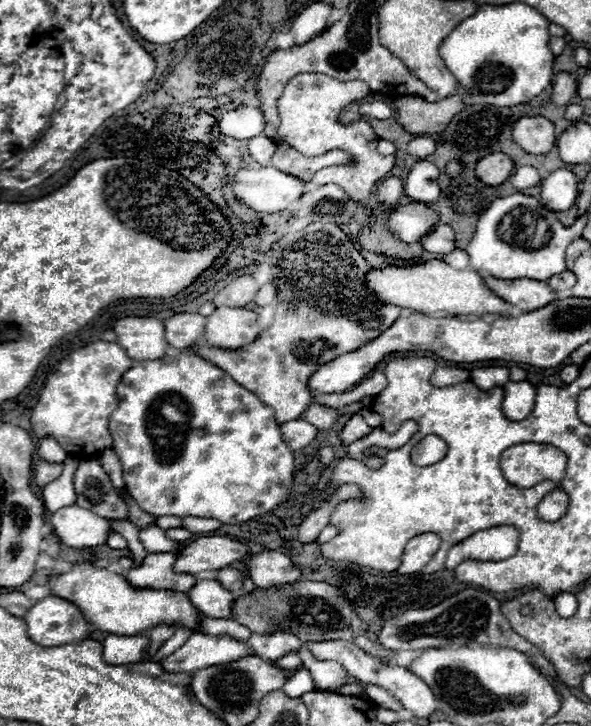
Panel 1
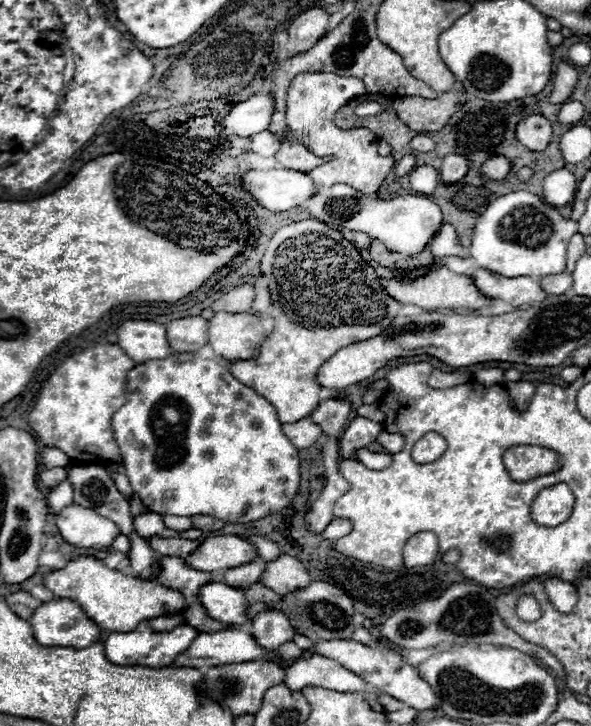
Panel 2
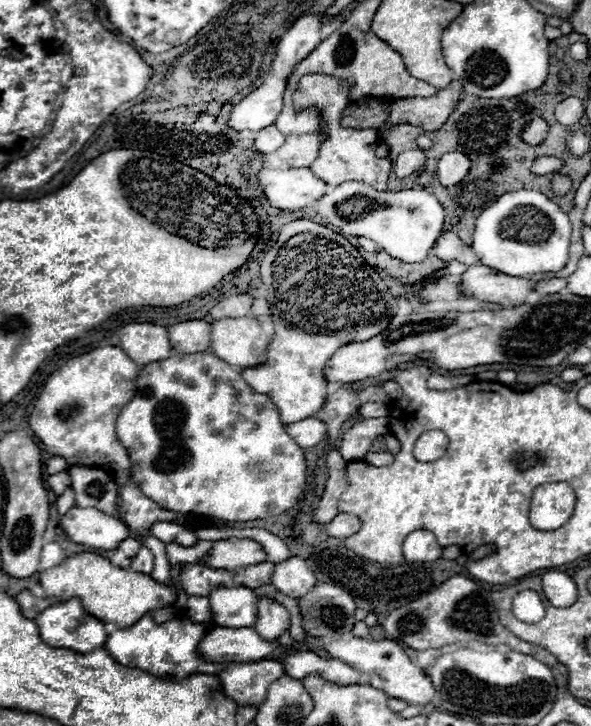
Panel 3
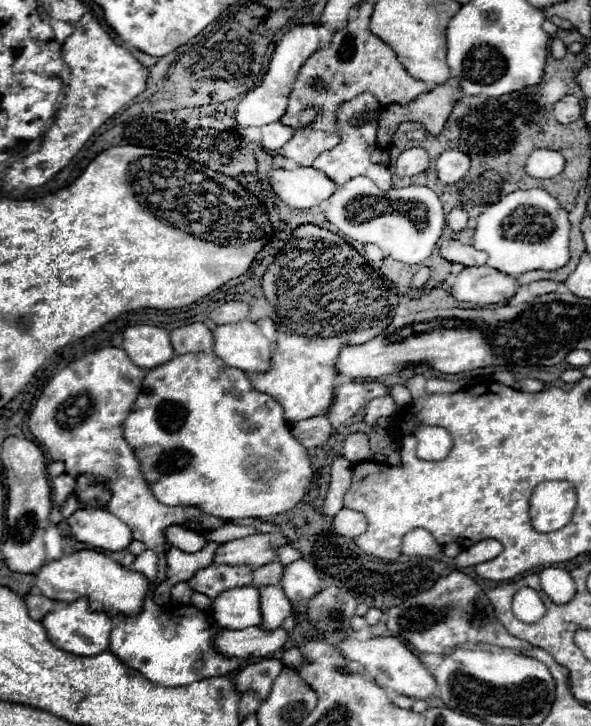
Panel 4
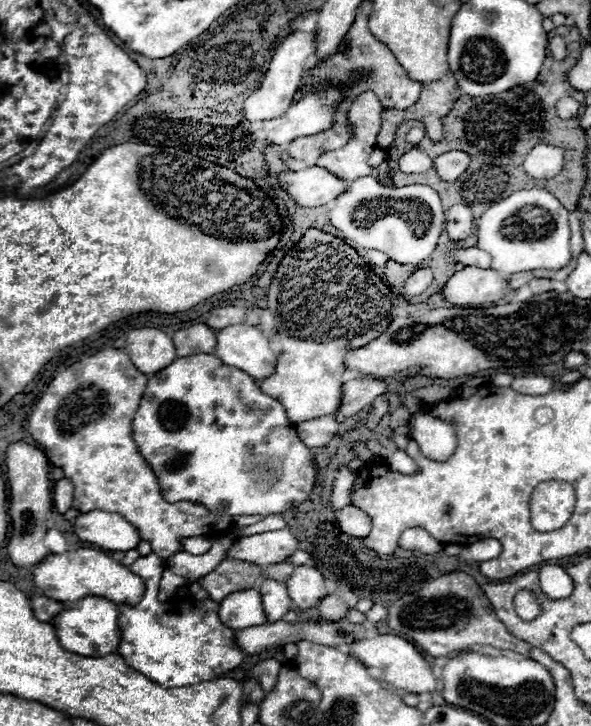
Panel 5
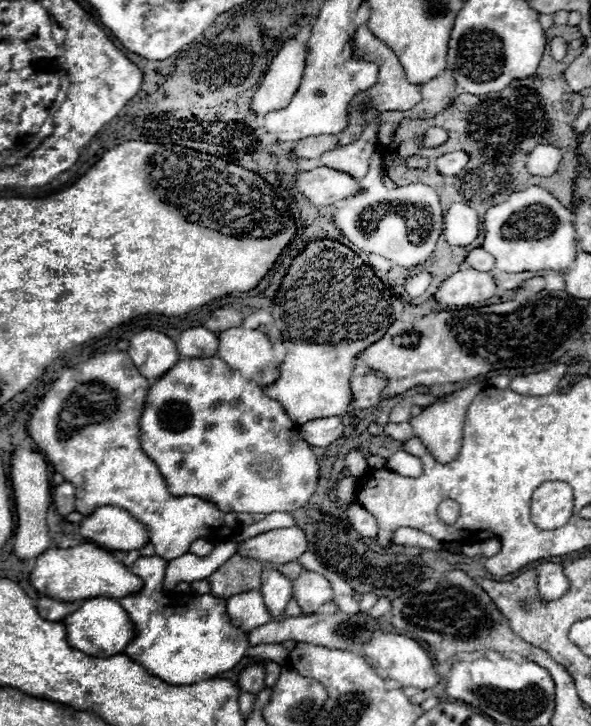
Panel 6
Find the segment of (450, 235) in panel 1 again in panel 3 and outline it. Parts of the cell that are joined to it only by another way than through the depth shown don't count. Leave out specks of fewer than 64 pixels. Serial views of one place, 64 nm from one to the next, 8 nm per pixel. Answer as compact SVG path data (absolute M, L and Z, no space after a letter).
M442 232L440 240L434 244L434 254L444 260L444 262L450 262L450 260L458 260L462 264L468 264L468 266L474 266L480 262L480 258L474 254L474 250L470 246L466 246L456 234L452 232Z

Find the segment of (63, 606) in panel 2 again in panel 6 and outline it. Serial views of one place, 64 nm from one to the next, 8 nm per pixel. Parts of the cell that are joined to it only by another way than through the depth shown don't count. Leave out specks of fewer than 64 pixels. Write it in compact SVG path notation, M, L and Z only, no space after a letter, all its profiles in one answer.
M108 598L86 600L74 614L64 618L64 624L66 624L68 642L76 650L82 650L82 652L86 652L90 656L96 656L96 658L110 658L114 654L122 654L124 648L136 636L136 628L130 622L126 610L118 602L108 600Z

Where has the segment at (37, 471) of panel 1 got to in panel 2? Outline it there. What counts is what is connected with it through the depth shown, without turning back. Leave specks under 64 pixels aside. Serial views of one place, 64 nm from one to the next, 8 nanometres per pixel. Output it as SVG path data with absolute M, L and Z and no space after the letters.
M44 468L40 474L38 474L38 484L42 488L56 488L60 482L64 482L68 478L66 474L66 468Z

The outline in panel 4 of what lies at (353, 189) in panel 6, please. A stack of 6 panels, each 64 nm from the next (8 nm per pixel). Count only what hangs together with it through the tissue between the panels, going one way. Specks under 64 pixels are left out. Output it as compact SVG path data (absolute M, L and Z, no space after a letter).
M298 168L298 170L274 170L270 174L272 190L280 200L284 200L290 208L312 208L320 202L328 200L338 184L328 176L318 172L316 168Z

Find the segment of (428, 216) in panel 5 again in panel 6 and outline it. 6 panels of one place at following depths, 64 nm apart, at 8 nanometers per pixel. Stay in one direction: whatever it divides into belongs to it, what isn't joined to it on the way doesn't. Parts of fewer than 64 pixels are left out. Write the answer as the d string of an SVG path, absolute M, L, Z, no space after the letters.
M376 151L369 160L368 174L360 180L364 192L336 206L336 224L344 236L364 250L378 254L402 268L416 268L428 260L442 234L442 208L438 194L426 184L408 184L388 190L382 182L382 155Z

